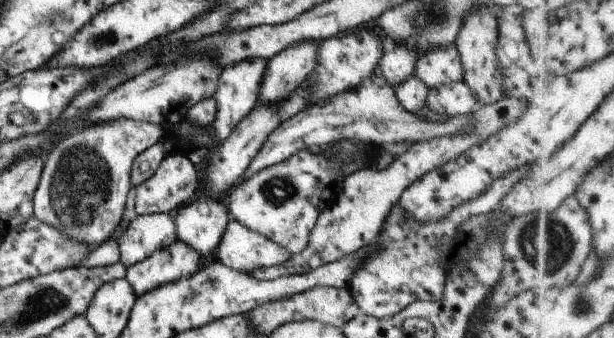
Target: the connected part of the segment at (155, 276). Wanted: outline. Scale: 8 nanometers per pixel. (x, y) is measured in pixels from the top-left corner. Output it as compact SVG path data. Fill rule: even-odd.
M176 240L168 248L162 248L146 260L129 266L125 278L134 288L136 296L142 296L162 284L192 276L203 265L204 260L196 250Z

